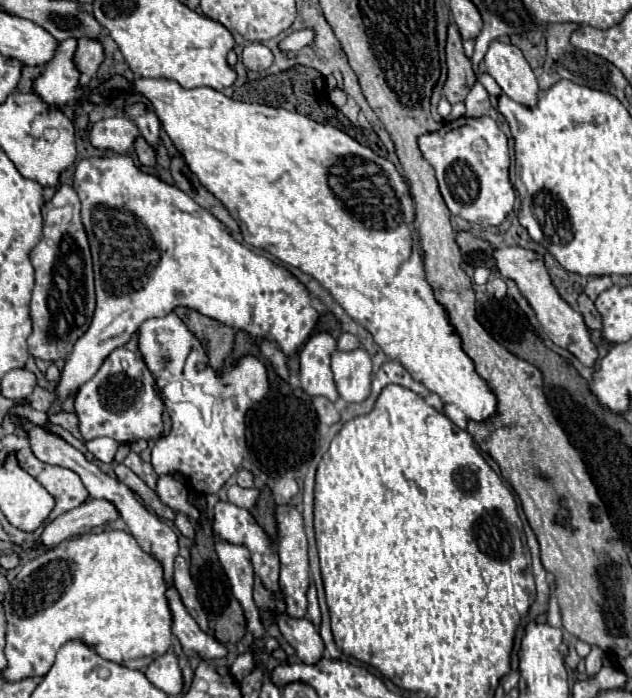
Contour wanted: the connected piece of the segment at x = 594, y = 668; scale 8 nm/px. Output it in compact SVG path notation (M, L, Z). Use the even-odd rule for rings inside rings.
M593 646L591 654L585 658L585 666L587 666L587 674L595 676L601 670L601 650Z

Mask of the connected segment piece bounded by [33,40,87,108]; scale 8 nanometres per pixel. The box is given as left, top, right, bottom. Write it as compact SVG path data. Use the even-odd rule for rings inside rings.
M75 40L59 44L55 58L45 66L45 72L35 82L35 92L51 108L73 104L79 98L87 98L87 90L79 88L79 72L71 62L75 52Z

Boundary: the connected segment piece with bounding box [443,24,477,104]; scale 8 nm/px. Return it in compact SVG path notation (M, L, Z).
M451 24L447 32L447 68L449 72L447 72L447 82L443 88L445 98L451 104L465 102L469 90L477 82L477 74L473 70L471 60L463 52L463 40L455 24Z

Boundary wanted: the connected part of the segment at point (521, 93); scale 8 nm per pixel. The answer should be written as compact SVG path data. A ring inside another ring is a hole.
M493 40L485 54L485 64L487 72L511 100L529 108L537 106L537 78L517 46Z

